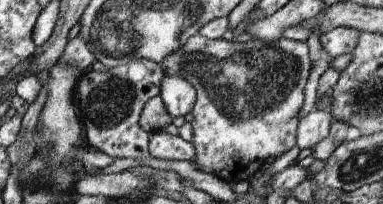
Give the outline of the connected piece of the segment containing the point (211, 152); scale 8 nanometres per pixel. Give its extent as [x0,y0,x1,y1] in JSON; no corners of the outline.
[161,34,310,185]

